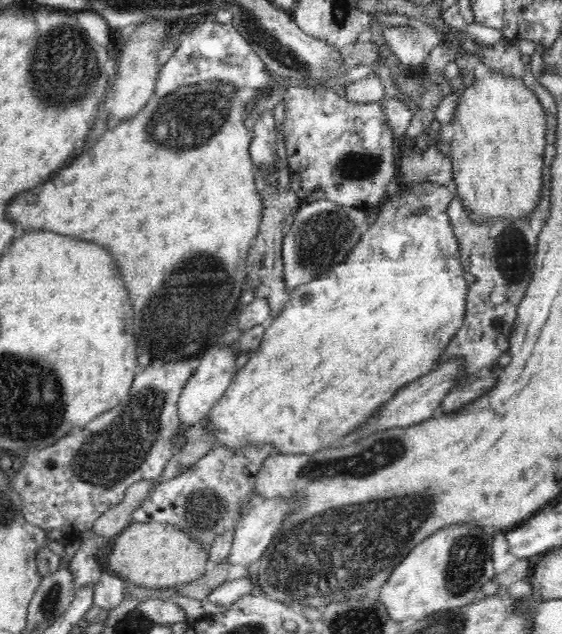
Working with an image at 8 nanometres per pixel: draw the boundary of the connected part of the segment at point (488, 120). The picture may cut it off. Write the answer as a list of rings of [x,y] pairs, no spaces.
[[[482,69],[474,82],[457,95],[453,118],[453,138],[450,142],[454,181],[458,196],[470,210],[473,221],[494,217],[518,219],[524,217],[539,200],[543,185],[543,163],[546,143],[546,114],[536,94],[522,77],[504,74],[494,69]]]

